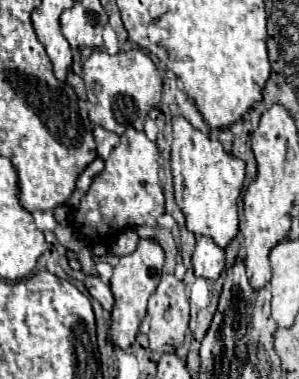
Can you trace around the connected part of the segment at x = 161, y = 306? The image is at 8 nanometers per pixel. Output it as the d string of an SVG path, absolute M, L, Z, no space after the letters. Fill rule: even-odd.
M171 273L163 275L157 291L149 297L147 313L151 317L151 351L167 353L179 349L189 325L189 299L183 281Z

